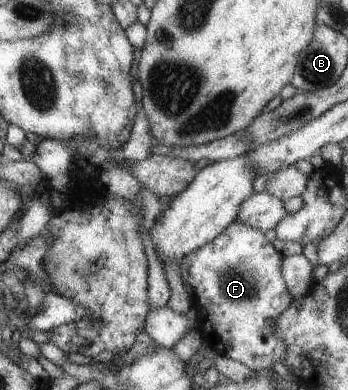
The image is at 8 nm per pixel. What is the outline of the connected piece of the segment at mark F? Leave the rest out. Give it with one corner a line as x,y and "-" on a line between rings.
235,220
213,241
187,254
180,261
181,277
190,284
192,305
196,307
199,315
197,332
211,347
212,353
241,362
256,371
270,368
273,363
284,360
287,347
284,341
275,337
274,332
276,319
293,301
282,276
283,258
284,256
267,240
264,231

